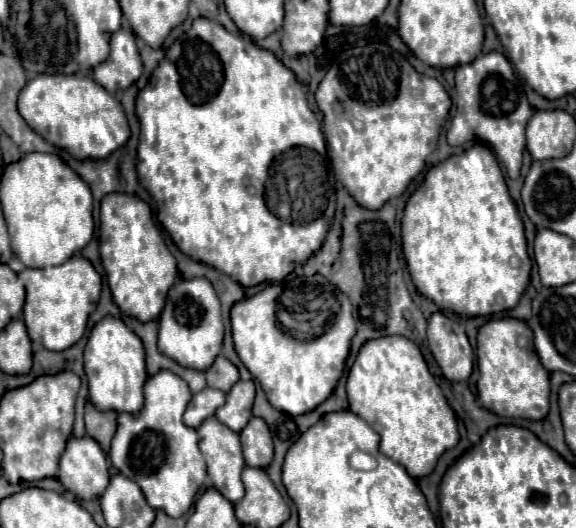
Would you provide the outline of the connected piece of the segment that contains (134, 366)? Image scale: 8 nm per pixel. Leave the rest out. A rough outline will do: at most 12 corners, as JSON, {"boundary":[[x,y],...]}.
{"boundary":[[106,316],[84,348],[90,402],[136,414],[148,378],[140,338]]}

